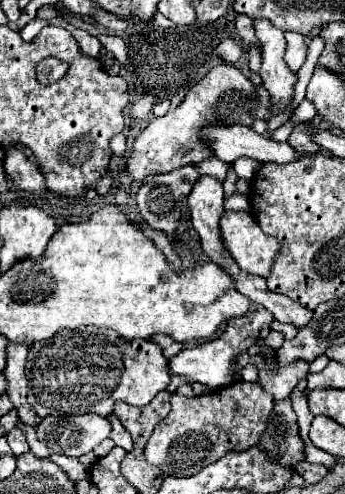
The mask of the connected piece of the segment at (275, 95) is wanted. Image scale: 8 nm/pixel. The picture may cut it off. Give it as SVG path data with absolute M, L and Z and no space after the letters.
M259 19L255 21L255 33L263 45L263 65L261 65L261 79L263 87L269 91L271 115L281 115L289 111L289 115L295 113L291 107L295 97L295 83L297 75L287 67L283 55L285 55L285 37L283 31L277 29L273 23Z

